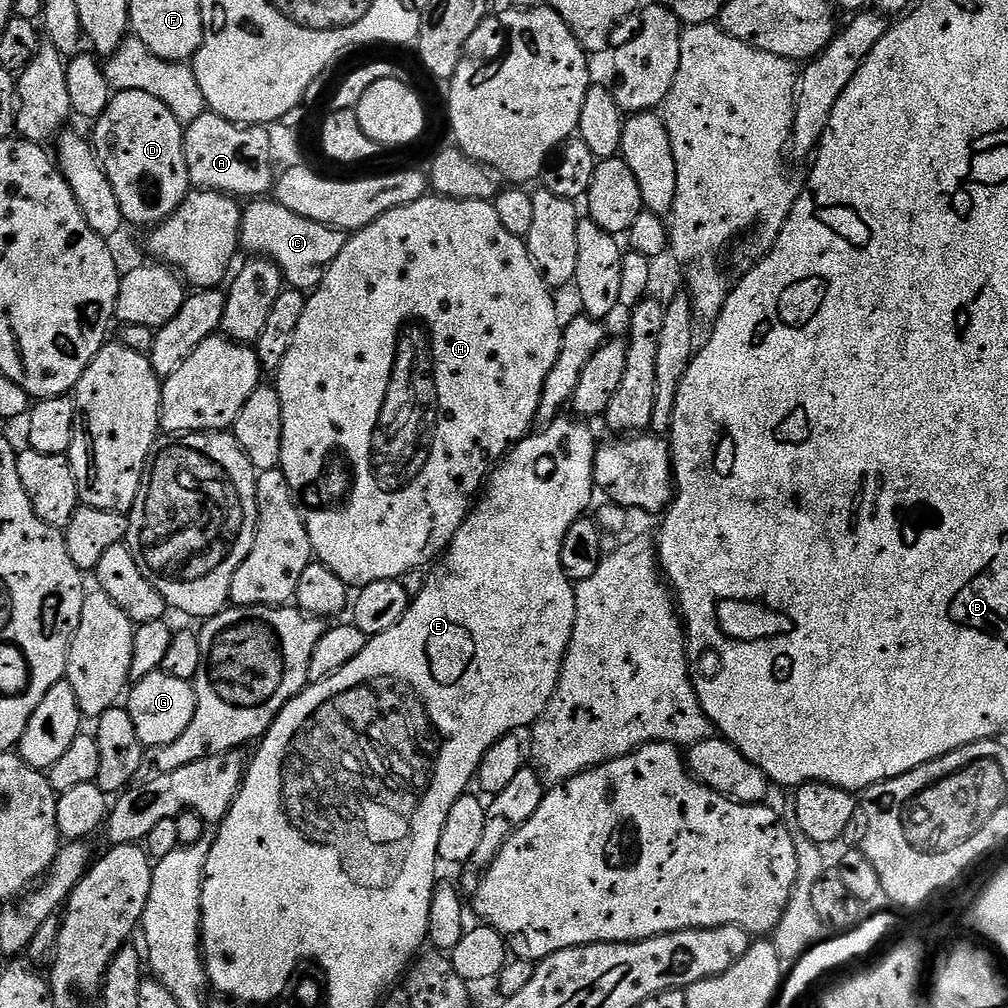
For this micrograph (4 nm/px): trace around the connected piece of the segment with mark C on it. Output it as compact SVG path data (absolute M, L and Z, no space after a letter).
M256 198L243 205L240 239L243 251L273 260L284 275L285 285L301 290L315 290L328 267L342 254L345 233L322 222L311 221L292 213L289 205L275 204L272 198Z

